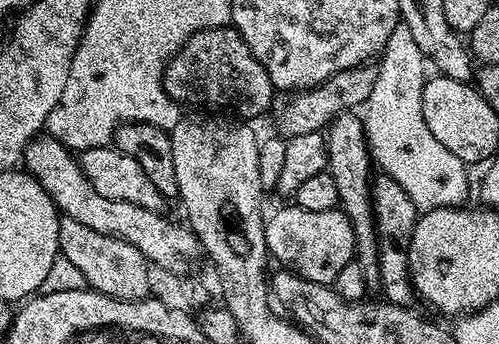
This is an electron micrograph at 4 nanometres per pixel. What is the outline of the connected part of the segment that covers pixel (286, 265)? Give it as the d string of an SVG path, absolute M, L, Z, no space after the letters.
M293 202L288 203L288 208L279 208L275 213L266 217L263 225L265 230L265 242L270 259L275 260L284 269L290 270L295 275L305 278L309 282L334 285L337 274L345 265L356 259L355 235L351 219L339 208L333 210L301 210Z

